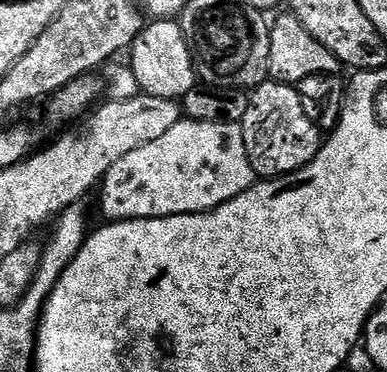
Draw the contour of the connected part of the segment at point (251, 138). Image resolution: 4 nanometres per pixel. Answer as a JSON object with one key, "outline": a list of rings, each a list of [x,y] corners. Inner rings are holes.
{"outline":[[[267,80],[249,93],[247,115],[239,123],[243,131],[243,143],[247,147],[247,159],[251,159],[251,167],[258,178],[268,179],[282,177],[288,173],[299,171],[319,152],[323,144],[322,130],[303,111],[303,99],[297,94],[296,88],[286,85],[284,81]]]}

